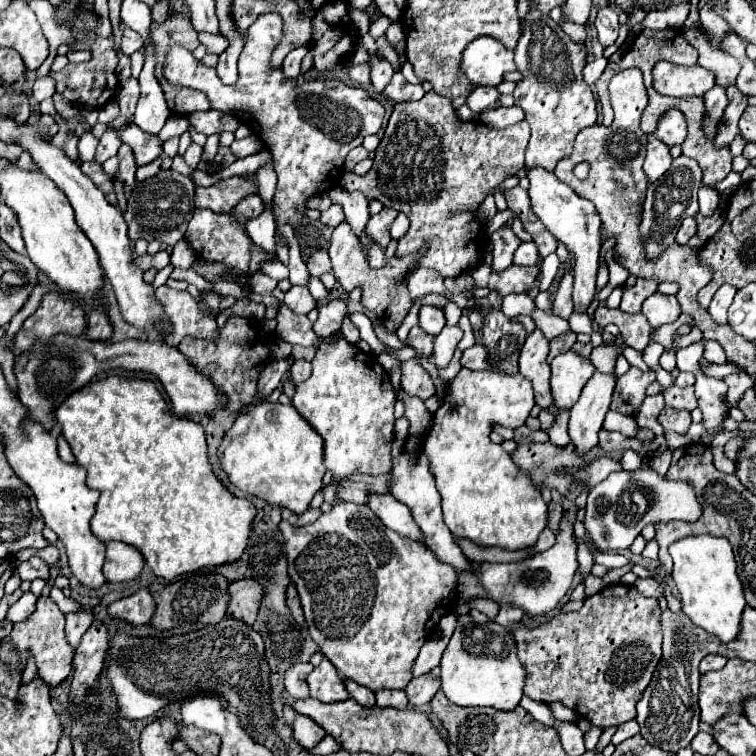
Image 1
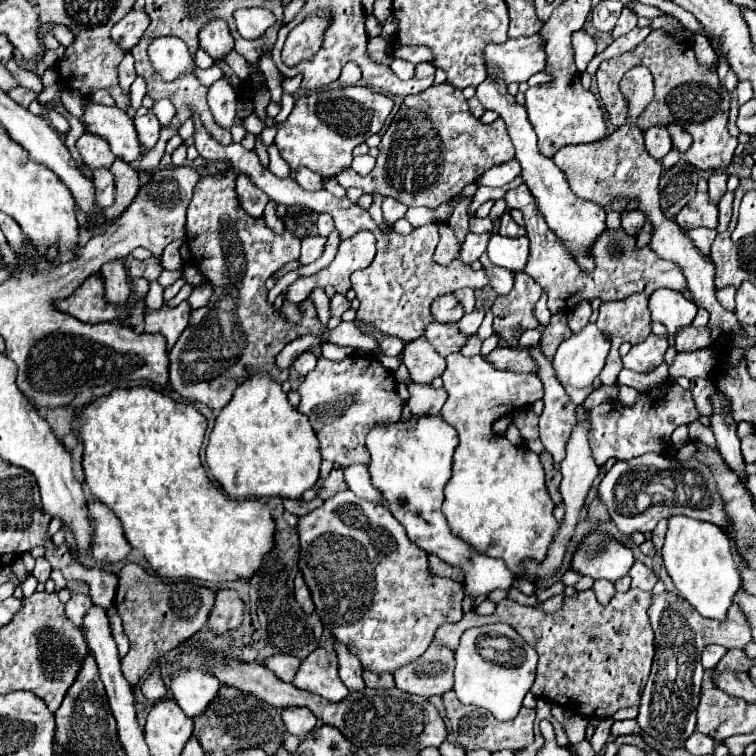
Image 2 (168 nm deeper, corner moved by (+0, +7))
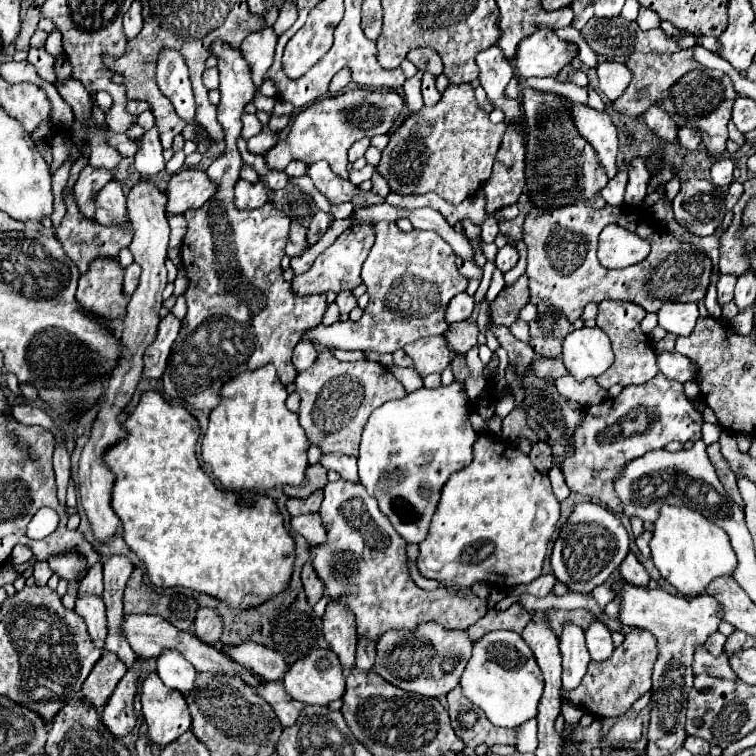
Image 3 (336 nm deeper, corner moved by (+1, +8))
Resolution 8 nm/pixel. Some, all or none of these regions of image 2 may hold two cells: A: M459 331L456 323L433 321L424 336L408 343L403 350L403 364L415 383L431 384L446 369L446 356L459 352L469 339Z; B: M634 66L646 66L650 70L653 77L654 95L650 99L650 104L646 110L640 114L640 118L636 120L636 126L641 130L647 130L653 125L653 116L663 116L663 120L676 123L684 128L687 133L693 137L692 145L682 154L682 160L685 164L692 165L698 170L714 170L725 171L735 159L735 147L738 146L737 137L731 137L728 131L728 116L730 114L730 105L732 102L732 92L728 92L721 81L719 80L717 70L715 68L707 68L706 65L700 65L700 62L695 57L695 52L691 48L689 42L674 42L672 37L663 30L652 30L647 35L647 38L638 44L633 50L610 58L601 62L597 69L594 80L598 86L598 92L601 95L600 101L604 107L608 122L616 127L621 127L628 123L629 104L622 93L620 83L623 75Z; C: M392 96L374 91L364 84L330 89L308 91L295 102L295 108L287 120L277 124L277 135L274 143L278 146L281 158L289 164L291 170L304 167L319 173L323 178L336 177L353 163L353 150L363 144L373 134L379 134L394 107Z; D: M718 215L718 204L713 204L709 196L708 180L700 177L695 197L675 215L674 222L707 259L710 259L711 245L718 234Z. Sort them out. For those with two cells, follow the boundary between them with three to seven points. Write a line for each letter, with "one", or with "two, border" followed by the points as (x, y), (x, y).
A: two, border (424, 334), (424, 337), (432, 347), (445, 357)
B: one
C: one
D: two, border (682, 229), (687, 228), (689, 230), (702, 226), (715, 229)

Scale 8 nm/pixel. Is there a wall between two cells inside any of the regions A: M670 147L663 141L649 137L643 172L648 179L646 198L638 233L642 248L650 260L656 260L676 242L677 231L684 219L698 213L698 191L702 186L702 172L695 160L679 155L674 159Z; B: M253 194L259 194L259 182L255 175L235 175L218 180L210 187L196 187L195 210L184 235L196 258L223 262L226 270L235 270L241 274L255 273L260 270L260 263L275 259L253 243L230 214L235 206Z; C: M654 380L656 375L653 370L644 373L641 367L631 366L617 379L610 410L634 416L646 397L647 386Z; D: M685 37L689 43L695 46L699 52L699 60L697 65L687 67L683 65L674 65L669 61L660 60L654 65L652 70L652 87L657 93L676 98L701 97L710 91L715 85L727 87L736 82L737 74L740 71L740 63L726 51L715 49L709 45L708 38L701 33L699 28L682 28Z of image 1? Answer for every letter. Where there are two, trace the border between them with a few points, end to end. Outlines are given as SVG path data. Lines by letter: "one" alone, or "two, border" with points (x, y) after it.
A: two, border (673, 158), (670, 166), (663, 174), (648, 184)
B: two, border (195, 208), (207, 208), (214, 212), (229, 214)
C: one
D: two, border (698, 64), (700, 63), (714, 74), (716, 83)

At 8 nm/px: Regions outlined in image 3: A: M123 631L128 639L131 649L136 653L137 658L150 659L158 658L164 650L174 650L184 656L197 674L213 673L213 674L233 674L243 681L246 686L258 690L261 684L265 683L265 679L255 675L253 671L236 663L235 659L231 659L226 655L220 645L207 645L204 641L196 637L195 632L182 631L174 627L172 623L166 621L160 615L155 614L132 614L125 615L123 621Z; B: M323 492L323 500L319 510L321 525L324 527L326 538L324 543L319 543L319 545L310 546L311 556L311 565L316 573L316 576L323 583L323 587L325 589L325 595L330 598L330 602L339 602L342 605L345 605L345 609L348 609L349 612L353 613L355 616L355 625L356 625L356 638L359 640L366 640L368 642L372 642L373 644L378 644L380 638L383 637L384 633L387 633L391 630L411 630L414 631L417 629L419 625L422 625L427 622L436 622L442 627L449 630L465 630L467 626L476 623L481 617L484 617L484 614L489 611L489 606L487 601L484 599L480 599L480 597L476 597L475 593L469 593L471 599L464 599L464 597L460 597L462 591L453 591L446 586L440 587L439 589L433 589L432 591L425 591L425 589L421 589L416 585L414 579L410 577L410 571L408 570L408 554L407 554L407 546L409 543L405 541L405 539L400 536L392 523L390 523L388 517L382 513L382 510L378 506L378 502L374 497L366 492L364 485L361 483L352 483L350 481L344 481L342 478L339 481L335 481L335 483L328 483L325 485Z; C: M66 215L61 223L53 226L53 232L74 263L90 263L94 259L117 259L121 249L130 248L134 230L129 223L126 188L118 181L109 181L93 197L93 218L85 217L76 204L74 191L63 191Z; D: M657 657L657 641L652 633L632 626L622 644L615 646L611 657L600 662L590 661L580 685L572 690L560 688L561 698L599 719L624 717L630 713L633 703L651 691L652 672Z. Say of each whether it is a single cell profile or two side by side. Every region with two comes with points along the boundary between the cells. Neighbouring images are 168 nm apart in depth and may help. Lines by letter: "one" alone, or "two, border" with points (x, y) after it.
A: one
B: one
C: two, border (93, 218), (105, 224), (128, 222)
D: one

